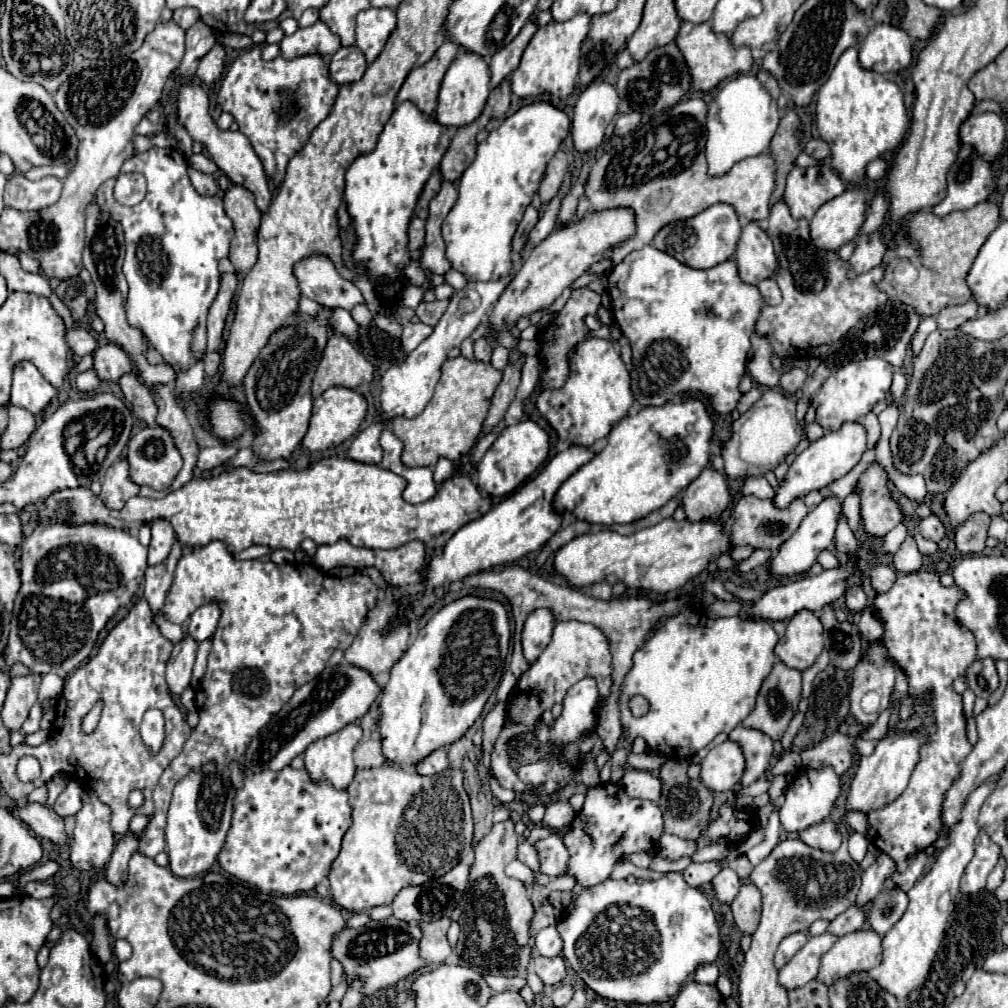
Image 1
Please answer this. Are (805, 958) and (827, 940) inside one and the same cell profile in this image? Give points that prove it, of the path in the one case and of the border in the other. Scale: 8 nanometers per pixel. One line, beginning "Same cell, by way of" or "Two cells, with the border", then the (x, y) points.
Same cell, by way of (814, 945)

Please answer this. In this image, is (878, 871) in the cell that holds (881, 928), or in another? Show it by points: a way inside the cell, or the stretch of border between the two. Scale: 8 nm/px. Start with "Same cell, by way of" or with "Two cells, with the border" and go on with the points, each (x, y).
Two cells, with the border (866, 909), (867, 904), (871, 904), (872, 899), (875, 899), (876, 895), (879, 895), (880, 891), (883, 891), (884, 888)

